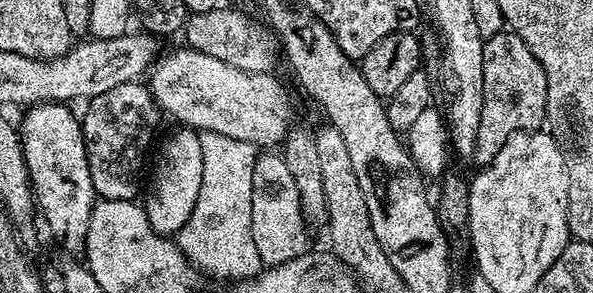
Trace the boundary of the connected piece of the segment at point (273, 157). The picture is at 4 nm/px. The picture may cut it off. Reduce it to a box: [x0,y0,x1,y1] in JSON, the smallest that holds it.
[252,152,310,267]

